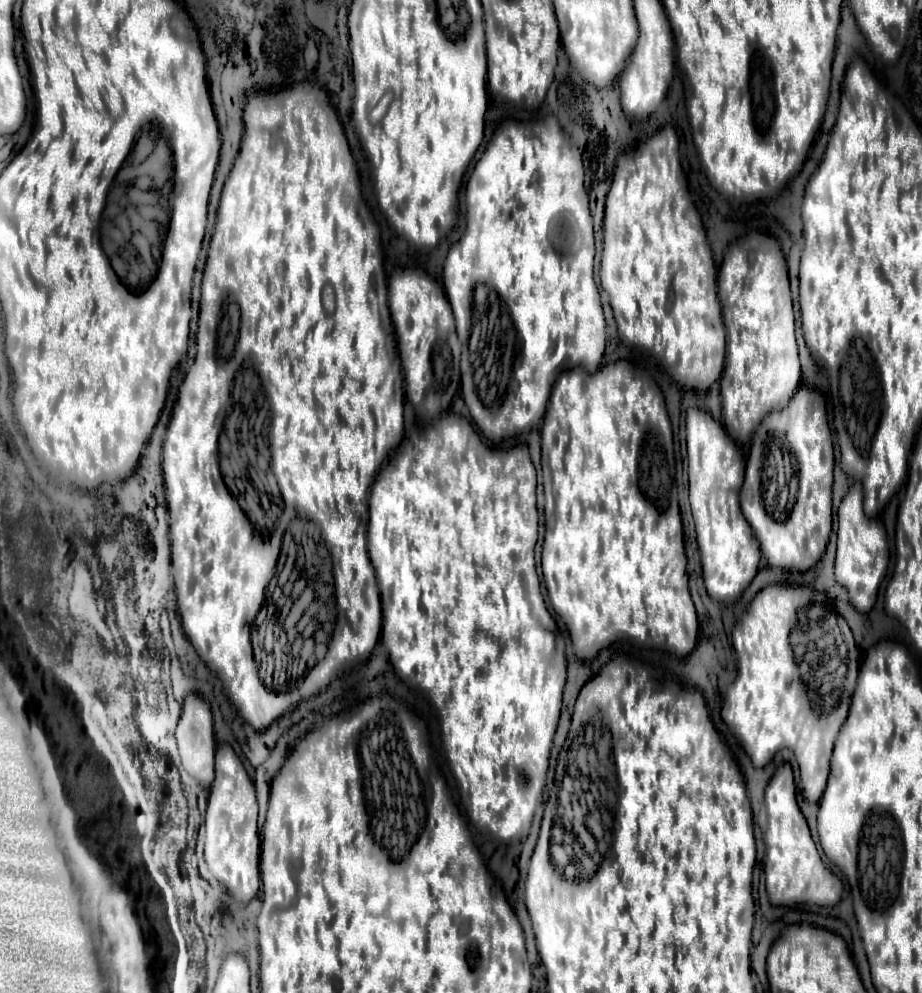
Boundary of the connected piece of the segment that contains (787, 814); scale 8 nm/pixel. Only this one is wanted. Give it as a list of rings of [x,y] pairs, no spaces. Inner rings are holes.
[[[786,762],[782,764],[766,786],[766,810],[768,810],[768,826],[764,832],[766,842],[766,890],[772,904],[802,904],[812,902],[818,906],[834,906],[842,896],[842,882],[834,876],[822,862],[818,848],[812,840],[808,822],[796,800],[794,772]]]

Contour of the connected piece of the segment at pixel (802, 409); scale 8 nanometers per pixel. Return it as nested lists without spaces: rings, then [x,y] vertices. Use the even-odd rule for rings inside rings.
[[[802,384],[788,406],[770,412],[752,434],[746,464],[746,480],[740,492],[740,508],[744,518],[760,542],[760,550],[772,568],[808,570],[812,568],[828,544],[832,532],[832,480],[834,480],[834,442],[828,426],[826,398],[816,388]]]

